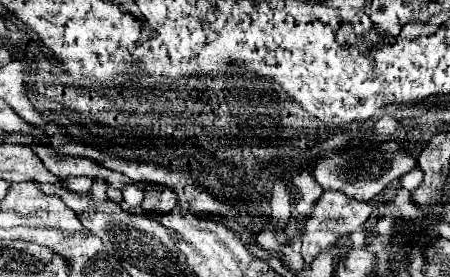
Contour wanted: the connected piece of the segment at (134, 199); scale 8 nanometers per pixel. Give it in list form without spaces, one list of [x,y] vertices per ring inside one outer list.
[[[125,185],[121,191],[123,200],[133,208],[139,208],[144,194],[136,185]]]

